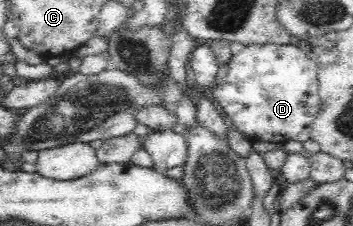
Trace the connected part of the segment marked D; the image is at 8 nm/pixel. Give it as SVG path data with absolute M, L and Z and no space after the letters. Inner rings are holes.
M292 44L249 45L236 53L229 62L227 76L215 83L208 91L210 98L229 125L242 133L251 144L267 142L284 145L288 141L307 142L310 139L311 125L319 114L322 103L319 92L319 68L315 60L307 57L299 46Z

